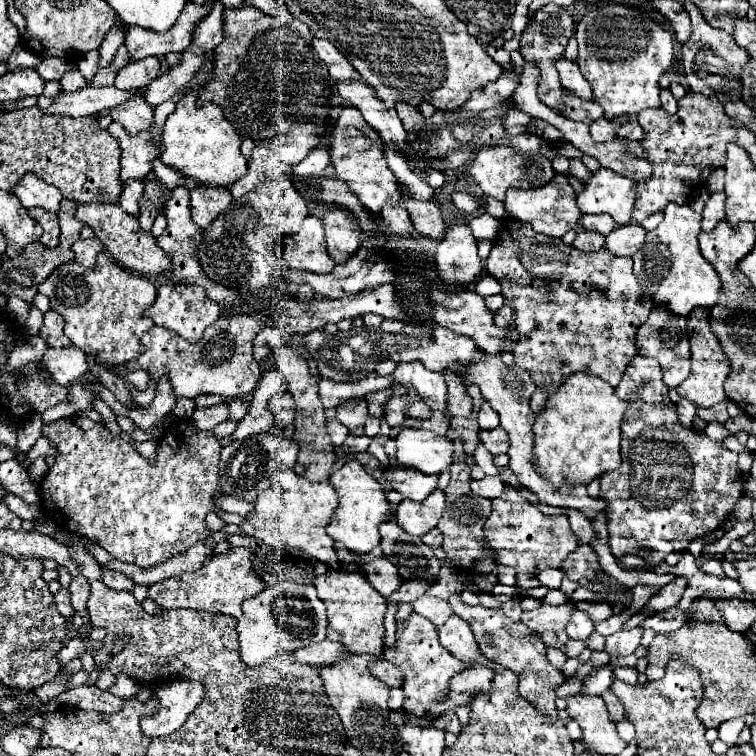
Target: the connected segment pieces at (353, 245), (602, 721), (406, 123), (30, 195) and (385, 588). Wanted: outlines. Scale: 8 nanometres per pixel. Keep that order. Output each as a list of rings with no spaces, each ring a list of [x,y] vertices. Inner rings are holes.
[[[337,207],[323,215],[327,251],[335,263],[345,263],[359,247],[361,233],[353,213],[345,211],[345,207]]]
[[[573,695],[567,699],[567,713],[575,719],[583,731],[585,745],[597,755],[619,755],[627,743],[619,737],[615,723],[611,721],[603,699]]]
[[[397,103],[395,109],[397,109],[399,119],[403,121],[403,127],[405,127],[407,131],[411,131],[411,129],[419,129],[419,127],[425,127],[425,125],[423,125],[425,117],[423,117],[415,107],[411,107],[411,105],[407,105],[407,103]]]
[[[27,173],[13,189],[11,193],[21,201],[21,205],[25,209],[31,207],[41,207],[49,213],[57,213],[59,211],[59,203],[63,199],[63,195],[59,193],[57,187],[45,183],[43,179],[39,179],[33,173]]]
[[[385,557],[373,559],[373,561],[365,563],[365,565],[361,565],[361,571],[367,577],[367,581],[371,583],[371,587],[375,591],[379,591],[383,597],[395,593],[403,583],[397,577],[397,567],[391,565]]]

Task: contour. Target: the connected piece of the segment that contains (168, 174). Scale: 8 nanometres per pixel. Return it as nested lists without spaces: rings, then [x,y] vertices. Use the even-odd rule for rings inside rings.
[[[157,157],[157,159],[153,159],[153,173],[157,175],[157,179],[159,179],[167,189],[185,187],[185,189],[189,189],[189,191],[191,191],[191,189],[201,187],[201,183],[197,183],[197,181],[193,181],[193,179],[189,179],[189,177],[181,175],[181,173],[179,173],[179,171],[175,171],[173,167],[163,165],[159,157]]]

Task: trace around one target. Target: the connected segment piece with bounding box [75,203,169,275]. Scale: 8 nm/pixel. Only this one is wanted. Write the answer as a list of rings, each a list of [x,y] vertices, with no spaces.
[[[79,203],[75,209],[75,217],[89,225],[95,231],[95,237],[101,239],[109,255],[121,263],[123,267],[135,271],[135,273],[147,273],[147,275],[161,275],[169,267],[167,255],[157,247],[155,237],[141,231],[139,221],[131,215],[127,215],[119,205],[107,205],[107,203]]]

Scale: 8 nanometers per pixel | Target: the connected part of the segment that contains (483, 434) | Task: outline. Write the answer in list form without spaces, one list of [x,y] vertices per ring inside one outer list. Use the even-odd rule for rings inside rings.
[[[495,427],[491,431],[479,431],[479,437],[493,455],[501,455],[509,451],[509,435],[507,431],[503,431],[503,427]]]

